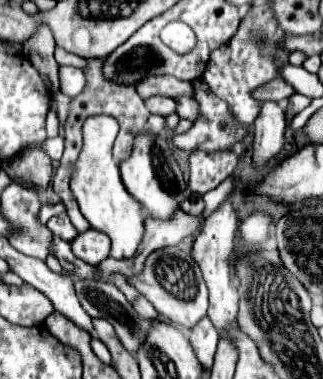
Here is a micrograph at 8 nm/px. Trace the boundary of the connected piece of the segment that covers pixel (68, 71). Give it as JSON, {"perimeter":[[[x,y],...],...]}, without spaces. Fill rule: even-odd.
{"perimeter":[[[60,66],[60,92],[68,96],[78,96],[86,86],[86,76],[80,68]]]}

